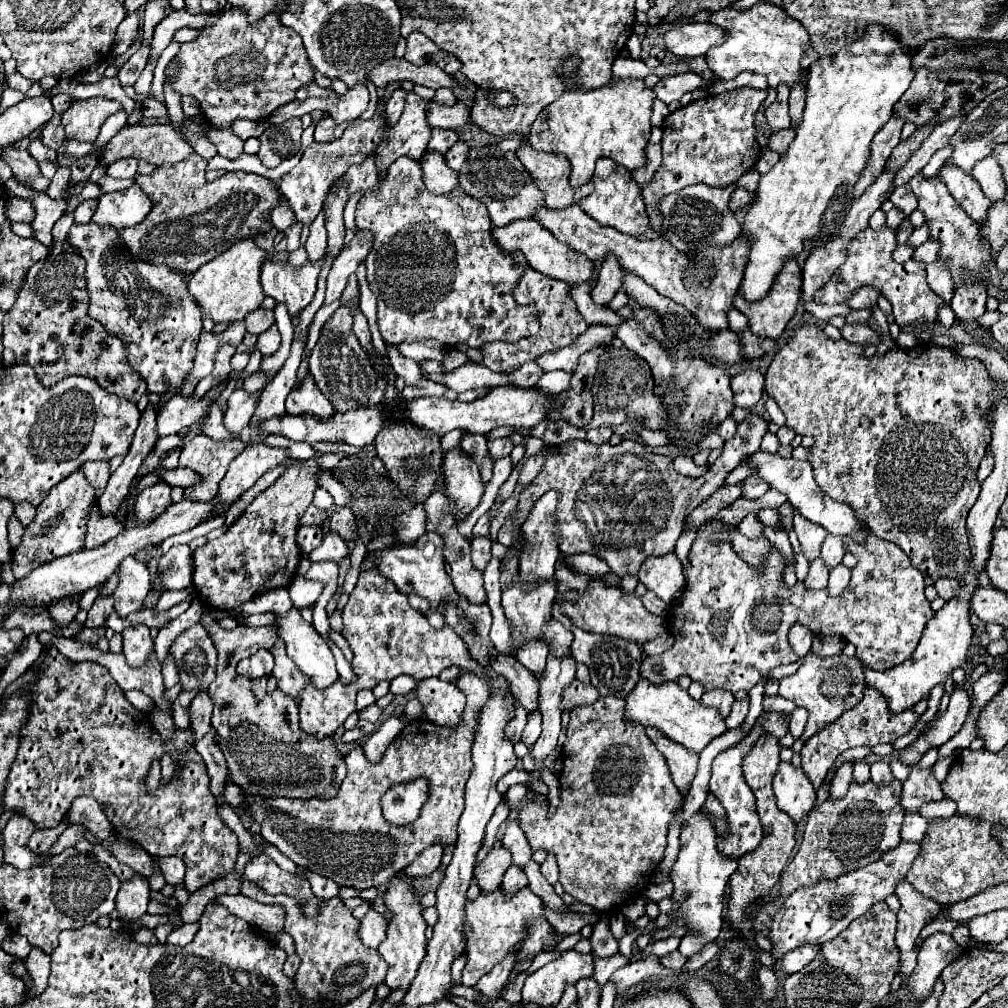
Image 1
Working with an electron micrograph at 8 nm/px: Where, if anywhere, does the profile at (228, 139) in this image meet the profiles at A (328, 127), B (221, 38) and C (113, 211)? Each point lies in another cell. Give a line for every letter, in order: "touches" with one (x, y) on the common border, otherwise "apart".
A: apart
B: touches (216, 126)
C: apart

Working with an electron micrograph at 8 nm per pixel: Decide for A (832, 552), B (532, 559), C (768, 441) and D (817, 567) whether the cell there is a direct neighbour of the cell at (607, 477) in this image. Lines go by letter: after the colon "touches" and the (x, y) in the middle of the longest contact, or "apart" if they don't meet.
A: apart
B: touches (555, 516)
C: touches (762, 439)
D: apart

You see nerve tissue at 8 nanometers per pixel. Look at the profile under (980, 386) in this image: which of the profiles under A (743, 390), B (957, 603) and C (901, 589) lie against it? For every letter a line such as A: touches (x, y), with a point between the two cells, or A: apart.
A: touches (764, 380)
B: touches (964, 575)
C: touches (897, 546)

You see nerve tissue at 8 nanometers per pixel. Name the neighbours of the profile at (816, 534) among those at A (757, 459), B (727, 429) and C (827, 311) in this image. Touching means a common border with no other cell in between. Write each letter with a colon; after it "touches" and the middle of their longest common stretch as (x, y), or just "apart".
A: touches (811, 521)
B: apart
C: apart

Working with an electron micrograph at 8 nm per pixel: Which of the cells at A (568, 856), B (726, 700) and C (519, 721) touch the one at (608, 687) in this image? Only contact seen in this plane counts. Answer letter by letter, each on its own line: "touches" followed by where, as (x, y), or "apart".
A: touches (611, 696)
B: apart
C: apart

